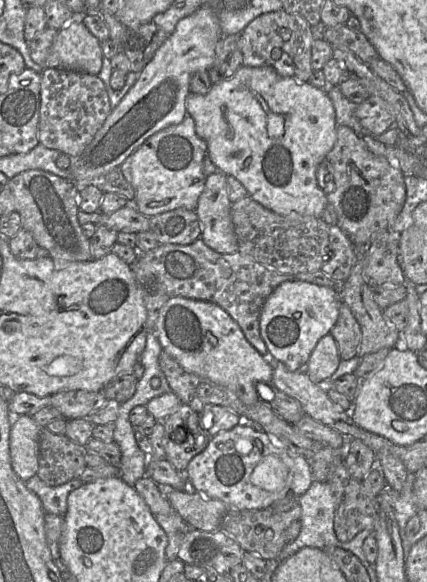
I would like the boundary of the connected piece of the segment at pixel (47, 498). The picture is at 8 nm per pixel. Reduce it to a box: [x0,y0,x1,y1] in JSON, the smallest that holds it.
[24,474,84,517]

